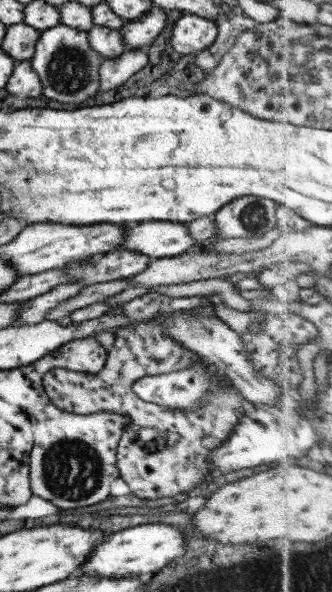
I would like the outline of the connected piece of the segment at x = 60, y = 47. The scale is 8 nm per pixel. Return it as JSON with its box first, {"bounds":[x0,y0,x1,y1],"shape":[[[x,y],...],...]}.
{"bounds":[29,22,103,103],"shape":[[[61,22],[40,33],[29,59],[31,70],[37,74],[41,84],[40,99],[80,103],[97,91],[97,71],[103,59],[89,47],[87,37],[87,32],[66,27]]]}

